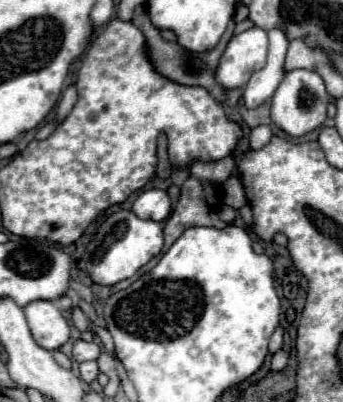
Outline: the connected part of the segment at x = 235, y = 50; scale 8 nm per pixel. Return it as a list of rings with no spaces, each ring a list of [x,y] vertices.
[[[251,27],[227,43],[227,49],[219,63],[219,83],[225,89],[243,87],[249,77],[263,69],[267,61],[267,39],[265,31]]]

